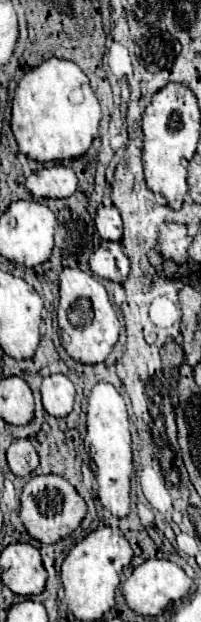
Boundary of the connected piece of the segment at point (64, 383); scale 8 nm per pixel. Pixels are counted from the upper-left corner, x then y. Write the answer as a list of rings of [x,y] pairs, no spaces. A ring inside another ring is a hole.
[[[50,375],[42,383],[42,403],[48,415],[66,417],[74,407],[74,385],[66,375]]]

